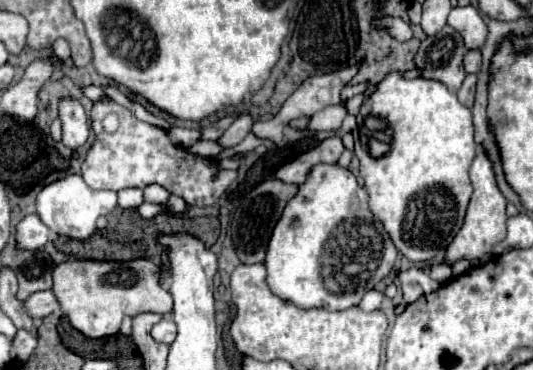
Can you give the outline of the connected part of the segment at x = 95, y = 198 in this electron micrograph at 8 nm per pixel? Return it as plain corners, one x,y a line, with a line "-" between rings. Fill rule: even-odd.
71,174
47,184
37,196
37,214
55,234
85,240
95,232
95,222
101,214
111,212
117,206
117,194
109,190
91,190
81,176

